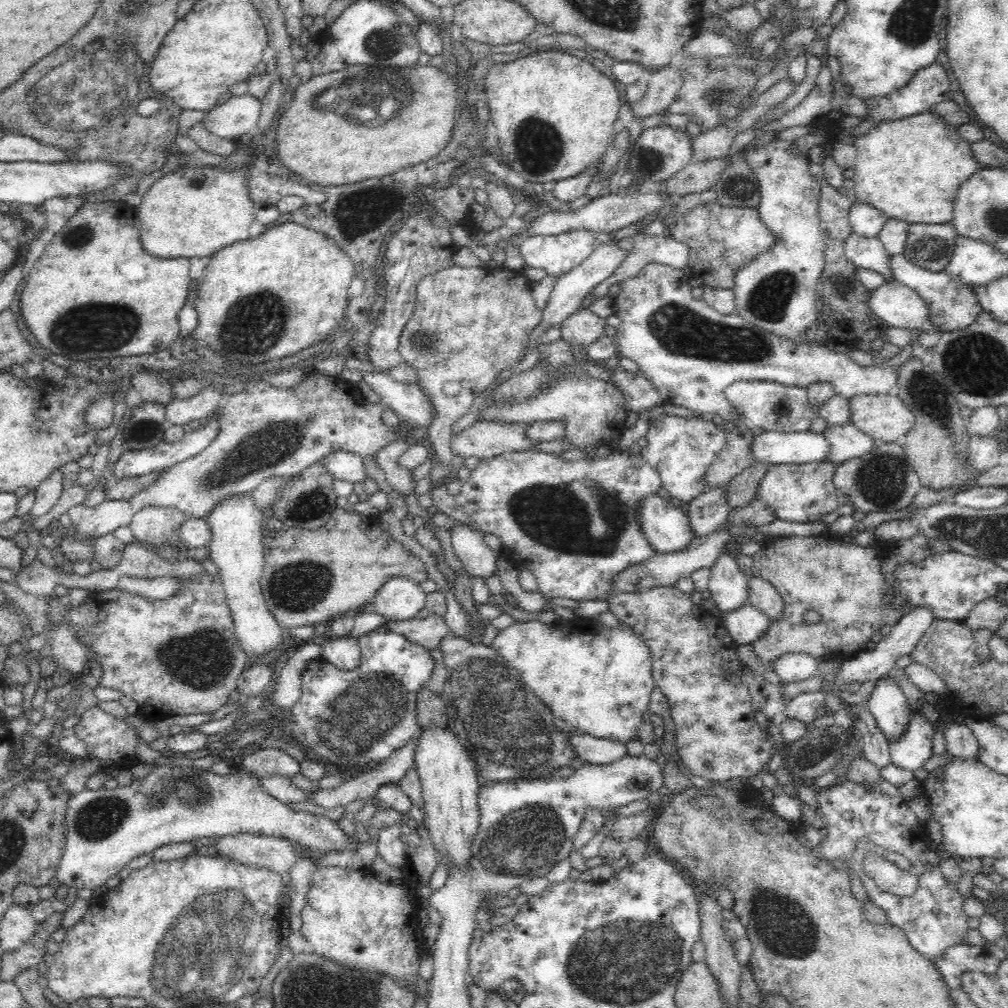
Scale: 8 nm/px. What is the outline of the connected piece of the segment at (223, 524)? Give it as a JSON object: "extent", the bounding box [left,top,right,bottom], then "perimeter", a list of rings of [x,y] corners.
{"extent":[202,493,286,665],"perimeter":[[[248,493],[232,494],[222,498],[202,519],[210,525],[210,540],[204,546],[208,550],[208,559],[218,569],[218,581],[224,586],[236,639],[249,665],[268,661],[284,650],[286,633],[268,610],[261,591],[260,580],[265,563],[262,541],[266,532],[262,508],[257,507]]]}

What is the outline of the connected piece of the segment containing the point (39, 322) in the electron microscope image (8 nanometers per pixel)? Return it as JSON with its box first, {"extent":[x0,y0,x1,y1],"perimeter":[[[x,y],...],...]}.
{"extent":[20,201,189,360],"perimeter":[[[120,201],[84,203],[58,230],[25,278],[20,310],[38,342],[72,360],[153,354],[169,348],[180,333],[178,315],[188,298],[189,259],[150,256],[142,246],[135,208]]]}

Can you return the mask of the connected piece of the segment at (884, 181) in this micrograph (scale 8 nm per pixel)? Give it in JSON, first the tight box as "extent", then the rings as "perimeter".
{"extent":[852,111,981,224],"perimeter":[[[925,111],[898,119],[882,121],[856,138],[856,160],[852,166],[855,182],[853,198],[865,200],[890,219],[907,223],[946,224],[953,220],[953,204],[960,186],[981,168],[973,155],[971,144],[959,135],[957,126],[946,122],[939,114]]]}

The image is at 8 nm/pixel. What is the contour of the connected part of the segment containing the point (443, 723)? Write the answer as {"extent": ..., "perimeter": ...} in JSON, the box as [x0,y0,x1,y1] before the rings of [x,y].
{"extent":[416,686,448,729],"perimeter":[[[422,686],[416,692],[416,718],[422,729],[430,724],[439,726],[440,729],[448,726],[448,705],[442,695],[432,692]]]}

